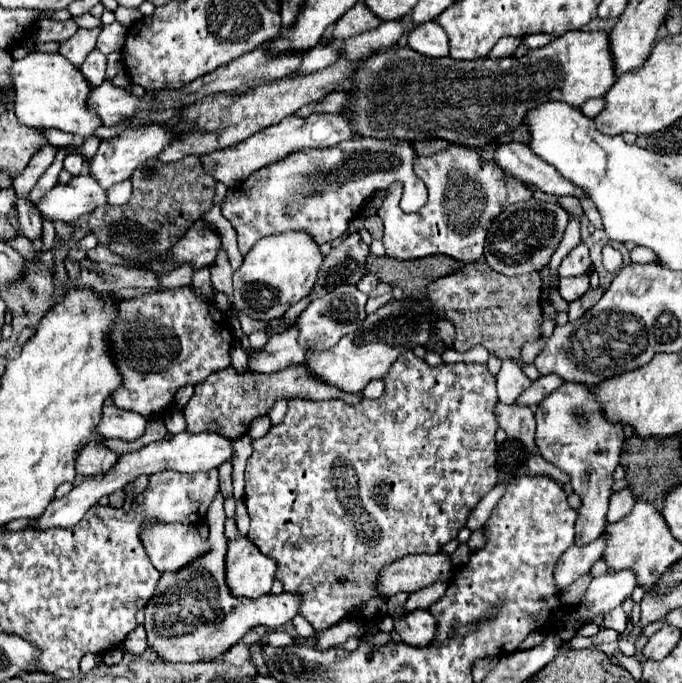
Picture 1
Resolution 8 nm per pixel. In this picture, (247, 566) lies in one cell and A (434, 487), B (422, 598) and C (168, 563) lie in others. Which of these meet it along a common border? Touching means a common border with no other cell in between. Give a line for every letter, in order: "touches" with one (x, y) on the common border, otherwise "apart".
A: touches (264, 555)
B: apart
C: apart

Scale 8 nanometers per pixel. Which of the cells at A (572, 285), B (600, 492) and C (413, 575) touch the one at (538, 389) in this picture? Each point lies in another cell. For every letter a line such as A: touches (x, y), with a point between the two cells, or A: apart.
A: apart
B: touches (549, 393)
C: apart

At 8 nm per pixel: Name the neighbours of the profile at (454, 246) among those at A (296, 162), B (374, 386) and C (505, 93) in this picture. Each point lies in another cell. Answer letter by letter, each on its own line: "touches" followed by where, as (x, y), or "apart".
A: touches (403, 189)
B: apart
C: touches (464, 145)

